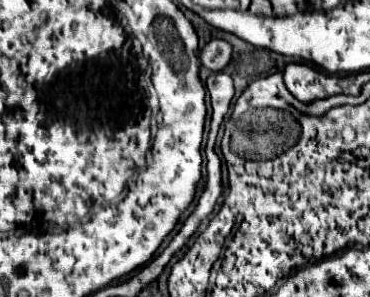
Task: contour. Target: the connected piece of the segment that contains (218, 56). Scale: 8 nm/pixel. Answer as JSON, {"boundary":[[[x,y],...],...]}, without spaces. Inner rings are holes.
{"boundary":[[[212,39],[198,57],[210,71],[222,71],[232,59],[232,45],[224,39]]]}

